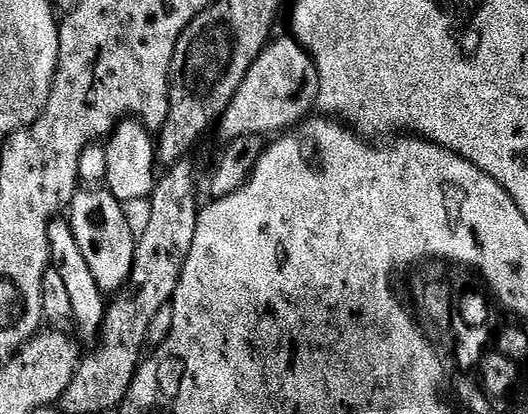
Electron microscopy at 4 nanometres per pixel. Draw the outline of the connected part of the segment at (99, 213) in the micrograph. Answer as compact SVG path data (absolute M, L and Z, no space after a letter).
M106 187L80 188L69 206L69 220L73 227L73 235L85 255L85 263L89 263L89 271L93 271L93 279L97 279L97 287L101 287L107 295L118 294L130 282L133 271L137 233L136 230L131 230L131 225L127 222L127 213L123 209L126 209L124 202L114 197Z

